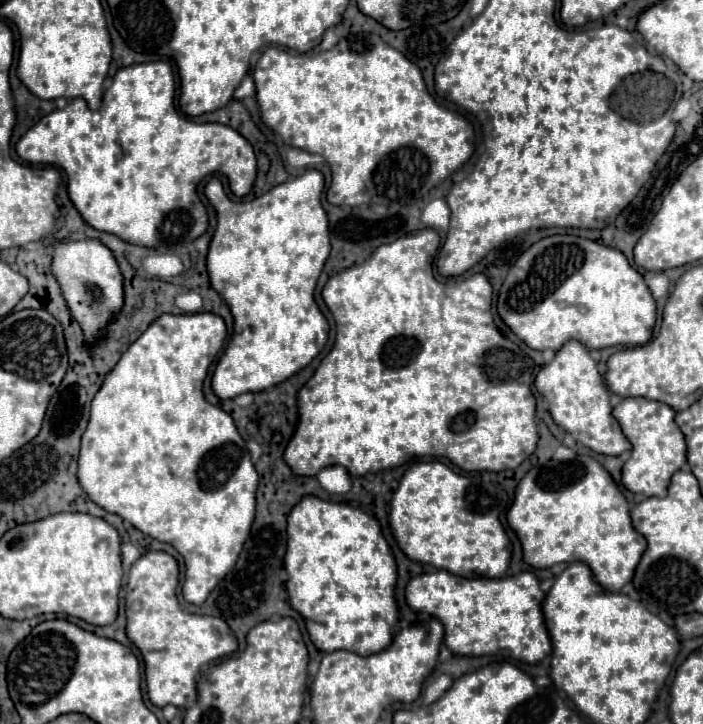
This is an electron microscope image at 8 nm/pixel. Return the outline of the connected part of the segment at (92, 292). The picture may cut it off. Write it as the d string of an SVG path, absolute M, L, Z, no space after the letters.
M61 241L55 243L53 273L61 283L73 317L77 317L85 333L89 333L89 343L95 343L93 337L105 329L105 321L121 309L121 273L113 253L101 241Z

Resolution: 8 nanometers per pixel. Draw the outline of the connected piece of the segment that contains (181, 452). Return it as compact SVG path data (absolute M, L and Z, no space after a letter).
M191 313L191 315L161 315L159 319L155 319L145 333L129 345L129 349L121 355L121 359L117 361L117 365L105 375L101 389L97 391L97 395L91 401L91 415L89 415L89 425L81 437L81 451L79 451L79 459L77 459L77 479L79 485L83 487L83 491L89 495L89 499L99 505L101 509L119 515L123 521L131 523L135 529L139 529L141 533L163 541L171 547L175 547L175 551L179 551L185 559L185 581L183 581L183 597L185 601L193 603L193 605L201 605L207 595L215 589L215 585L229 573L229 569L235 565L239 551L243 549L243 543L251 531L251 523L253 523L253 513L255 513L255 491L257 491L257 471L251 463L249 451L245 447L245 441L241 439L241 435L235 429L235 423L231 419L231 415L227 415L223 409L213 407L205 401L203 397L203 381L207 377L207 369L213 363L213 359L217 357L223 339L225 339L225 323L221 317L213 315L213 313Z

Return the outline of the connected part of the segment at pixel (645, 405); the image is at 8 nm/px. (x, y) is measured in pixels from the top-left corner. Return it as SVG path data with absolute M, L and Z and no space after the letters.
M643 397L623 399L613 407L613 417L619 421L623 435L633 445L631 457L623 465L621 483L631 493L643 493L647 497L665 497L671 475L681 469L685 459L685 439L675 425L675 411L659 401L649 401Z

